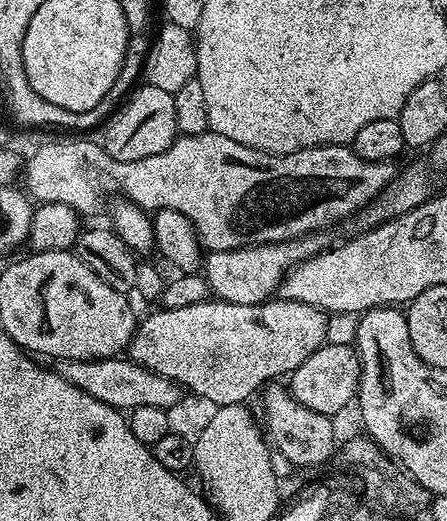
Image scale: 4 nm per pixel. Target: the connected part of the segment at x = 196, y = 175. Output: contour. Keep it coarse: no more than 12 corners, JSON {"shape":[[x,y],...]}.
{"shape":[[210,129],[118,163],[87,137],[26,160],[36,204],[99,207],[99,175],[185,213],[207,251],[322,232],[394,162],[288,155]]}

